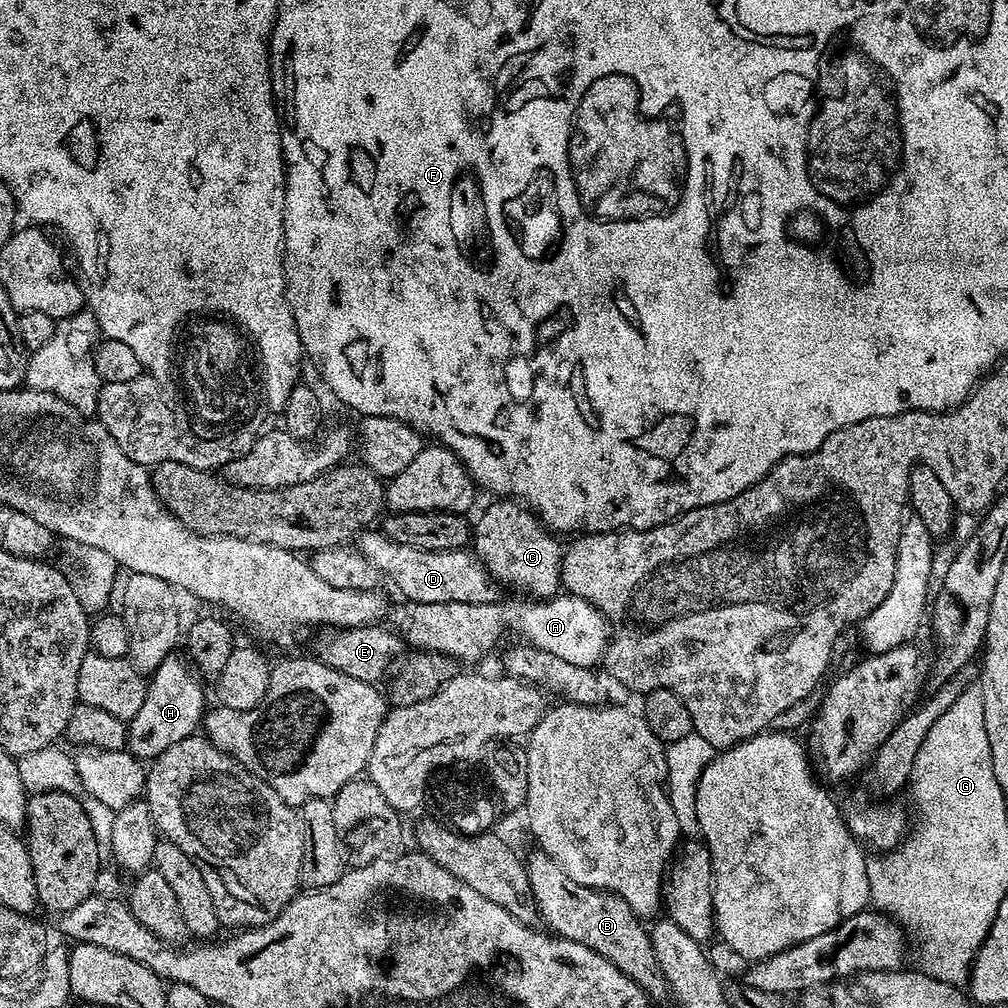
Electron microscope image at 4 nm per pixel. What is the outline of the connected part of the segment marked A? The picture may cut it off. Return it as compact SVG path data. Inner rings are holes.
M557 594L551 600L523 599L513 604L399 602L392 608L390 624L405 645L421 652L452 656L458 662L465 660L468 666L490 655L507 632L513 632L523 643L546 650L574 666L595 669L601 663L604 647L610 639L610 625L593 604L571 594Z

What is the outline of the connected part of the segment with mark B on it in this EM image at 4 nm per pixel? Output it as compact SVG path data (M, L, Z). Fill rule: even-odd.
M536 850L533 853L533 856L530 858L527 857L526 860L530 890L536 903L539 919L541 921L545 920L548 923L546 925L547 931L555 934L561 940L576 940L582 946L586 946L590 950L602 954L602 958L614 962L614 966L618 966L630 979L638 982L638 986L642 986L642 990L653 1001L662 999L664 995L667 997L670 992L668 983L658 966L658 958L654 958L649 929L645 925L644 928L640 925L643 924L641 917L632 912L627 902L620 896L617 896L615 892L604 892L601 888L582 886L578 882L574 882L574 878L566 875L545 852Z

